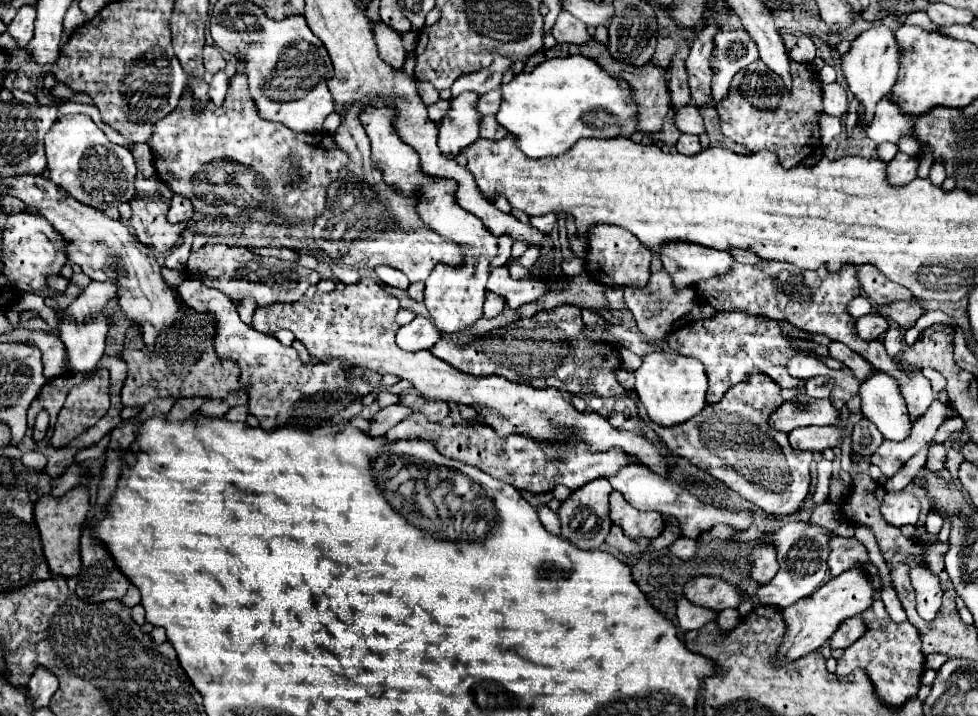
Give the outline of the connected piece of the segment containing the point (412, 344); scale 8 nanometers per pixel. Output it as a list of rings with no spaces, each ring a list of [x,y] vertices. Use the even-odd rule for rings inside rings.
[[[416,316],[410,324],[400,326],[396,334],[396,344],[406,352],[418,352],[428,350],[440,340],[440,332],[436,332],[436,326],[432,326],[432,320],[426,316]]]

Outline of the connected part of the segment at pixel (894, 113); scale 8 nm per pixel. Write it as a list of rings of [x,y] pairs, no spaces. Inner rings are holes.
[[[884,96],[876,104],[870,122],[864,122],[864,106],[858,106],[858,124],[864,128],[868,138],[872,138],[876,144],[882,144],[882,142],[898,142],[902,134],[912,132],[914,120],[904,116],[890,96]]]

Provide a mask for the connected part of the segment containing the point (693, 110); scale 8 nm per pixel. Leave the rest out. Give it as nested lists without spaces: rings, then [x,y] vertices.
[[[686,104],[682,110],[676,112],[674,116],[674,122],[676,122],[676,128],[684,134],[696,134],[700,136],[702,132],[706,132],[704,128],[704,118],[700,116],[698,108],[692,106],[692,104]]]

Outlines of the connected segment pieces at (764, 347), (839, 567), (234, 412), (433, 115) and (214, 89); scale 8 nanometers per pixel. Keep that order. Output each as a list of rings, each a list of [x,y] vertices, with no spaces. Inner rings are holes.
[[[716,312],[708,320],[692,320],[668,336],[668,344],[674,352],[684,356],[694,356],[706,366],[710,380],[706,400],[710,404],[720,402],[728,388],[746,382],[752,370],[768,374],[780,388],[804,386],[804,380],[792,378],[786,370],[790,358],[796,356],[796,350],[788,346],[786,334],[780,330],[776,320],[758,320],[746,312]]]
[[[830,536],[830,556],[828,556],[828,566],[832,576],[842,574],[844,570],[852,568],[856,562],[862,562],[864,566],[868,566],[868,574],[872,576],[872,582],[876,588],[880,588],[880,580],[878,580],[878,572],[876,568],[870,564],[868,552],[866,548],[856,540],[856,538],[840,538],[840,536]]]
[[[234,406],[234,408],[230,408],[224,414],[224,420],[230,420],[230,422],[246,422],[246,416],[248,416],[248,408],[246,406]]]
[[[438,100],[436,104],[432,104],[432,106],[428,108],[428,116],[430,116],[430,120],[438,124],[438,122],[444,118],[444,114],[448,112],[448,106],[450,106],[450,100]]]
[[[220,70],[220,72],[216,72],[212,76],[212,82],[210,82],[210,100],[220,106],[224,102],[226,88],[228,88],[228,76],[224,74],[224,70]]]

